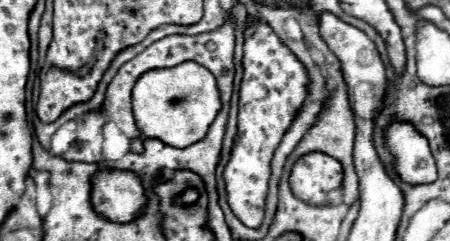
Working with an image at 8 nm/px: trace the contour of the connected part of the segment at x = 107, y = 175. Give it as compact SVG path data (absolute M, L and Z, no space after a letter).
M100 171L92 181L92 205L98 215L128 223L146 203L140 179L130 171Z

